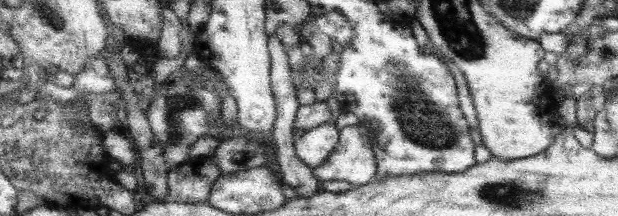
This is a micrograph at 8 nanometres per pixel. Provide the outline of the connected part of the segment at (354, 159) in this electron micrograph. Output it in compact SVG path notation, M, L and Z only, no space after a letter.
M356 124L339 129L338 141L329 156L311 169L318 183L343 180L351 187L358 187L371 181L375 174L375 157L365 128Z

